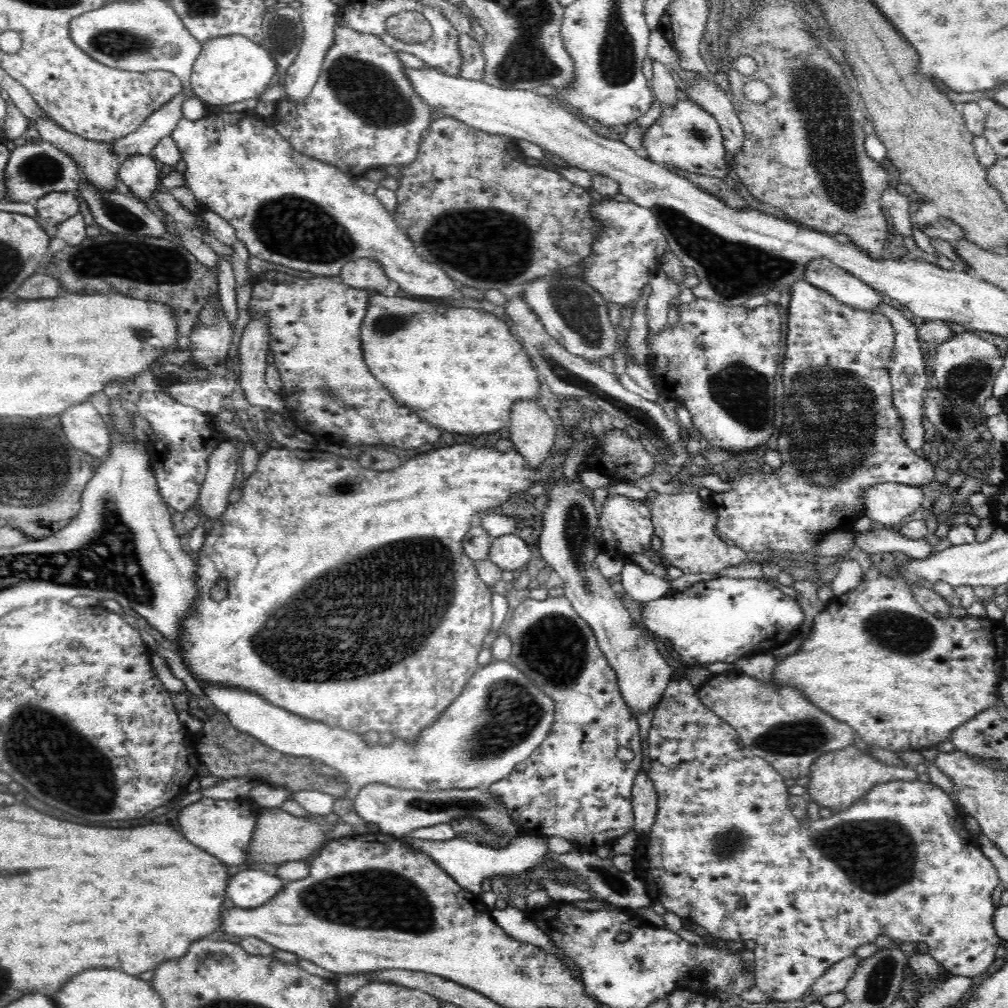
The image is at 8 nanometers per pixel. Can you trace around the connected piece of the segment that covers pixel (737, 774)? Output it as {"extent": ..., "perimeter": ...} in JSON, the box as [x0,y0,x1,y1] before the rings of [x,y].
{"extent":[632,673,1002,1001],"perimeter":[[[684,673],[677,679],[671,679],[655,708],[647,738],[649,757],[652,760],[648,775],[658,793],[659,803],[654,824],[650,832],[637,839],[632,857],[633,873],[644,882],[653,899],[660,902],[666,911],[680,916],[685,923],[702,926],[716,939],[734,942],[754,940],[754,951],[757,954],[754,982],[760,991],[774,1001],[795,1001],[806,997],[828,968],[839,963],[839,960],[854,955],[858,946],[872,943],[878,935],[889,936],[906,948],[925,942],[930,956],[950,975],[972,978],[987,972],[996,959],[996,950],[1002,942],[993,927],[998,906],[992,903],[994,888],[1001,880],[992,861],[980,847],[972,846],[976,840],[972,840],[972,833],[964,826],[965,814],[952,796],[932,781],[895,780],[877,784],[850,808],[834,812],[829,818],[802,821],[791,813],[788,806],[790,794],[784,783],[785,778],[767,760],[756,756],[742,742],[739,732],[708,709],[696,692],[697,687],[686,679]]]}

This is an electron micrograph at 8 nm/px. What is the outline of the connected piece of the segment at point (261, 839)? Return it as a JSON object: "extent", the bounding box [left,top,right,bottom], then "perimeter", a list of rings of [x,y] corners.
{"extent":[248,807,341,864],"perimeter":[[[281,807],[260,808],[254,836],[252,842],[248,844],[248,862],[282,864],[288,861],[309,860],[326,845],[330,832],[338,822],[341,822],[341,819],[334,812],[328,816],[297,817],[282,810]]]}

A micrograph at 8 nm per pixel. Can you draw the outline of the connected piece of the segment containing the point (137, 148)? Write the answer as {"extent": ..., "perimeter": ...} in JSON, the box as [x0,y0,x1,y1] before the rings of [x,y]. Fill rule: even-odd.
{"extent":[112,93,186,160],"perimeter":[[[184,93],[173,96],[166,104],[155,110],[134,132],[116,139],[112,151],[126,160],[128,156],[148,156],[158,145],[158,142],[171,136],[178,121],[182,118],[182,104],[186,100]]]}

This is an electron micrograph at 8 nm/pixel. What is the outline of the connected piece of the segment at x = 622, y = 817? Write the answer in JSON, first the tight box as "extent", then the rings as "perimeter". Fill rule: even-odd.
{"extent":[486,597,642,853],"perimeter":[[[549,597],[545,601],[538,601],[535,599],[525,599],[519,604],[511,616],[510,622],[506,624],[504,628],[504,635],[511,640],[512,648],[510,658],[507,660],[510,664],[513,664],[516,668],[520,669],[526,677],[528,677],[532,684],[535,684],[546,696],[552,698],[555,704],[555,721],[552,724],[551,731],[547,734],[547,737],[542,741],[542,744],[524,761],[526,763],[526,770],[524,772],[514,771],[506,778],[493,783],[486,788],[492,795],[498,795],[500,800],[506,804],[506,811],[510,813],[512,821],[520,825],[520,836],[538,836],[540,838],[547,838],[549,836],[560,836],[565,838],[573,849],[583,852],[595,853],[598,848],[602,846],[611,847],[615,841],[624,836],[626,832],[635,830],[635,816],[633,815],[632,804],[632,787],[635,776],[642,770],[642,743],[640,743],[640,726],[636,721],[636,715],[632,713],[632,709],[628,707],[623,696],[620,694],[618,688],[618,677],[616,677],[616,671],[608,663],[606,655],[600,650],[598,641],[591,630],[591,627],[580,618],[580,615],[576,612],[576,609],[572,606],[572,603],[565,597]],[[618,748],[630,748],[634,753],[634,757],[630,762],[622,762],[616,756]]]}

